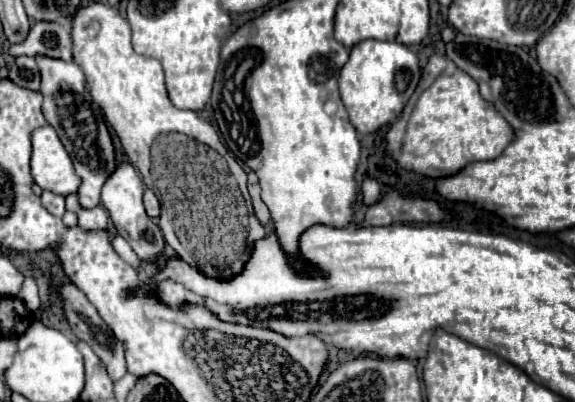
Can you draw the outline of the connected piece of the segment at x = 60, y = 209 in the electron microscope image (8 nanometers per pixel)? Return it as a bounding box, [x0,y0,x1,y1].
[42,191,66,217]

